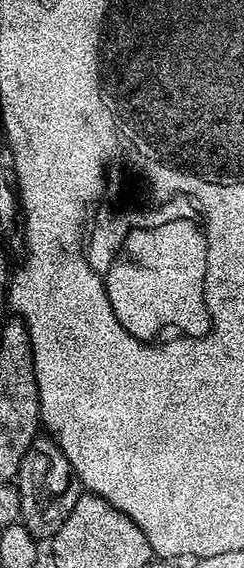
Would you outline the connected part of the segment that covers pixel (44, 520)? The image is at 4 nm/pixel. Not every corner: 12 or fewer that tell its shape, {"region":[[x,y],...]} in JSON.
{"region":[[53,438],[28,446],[20,522],[50,542],[80,492]]}

